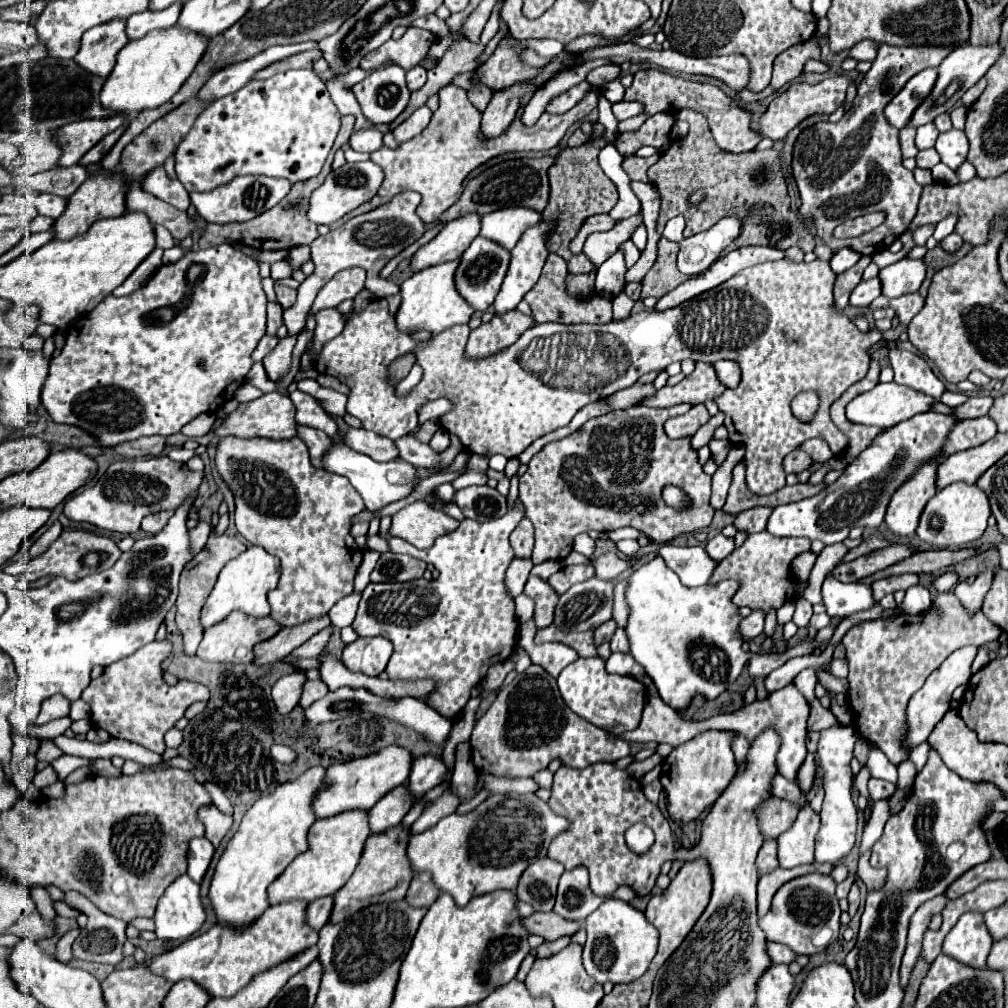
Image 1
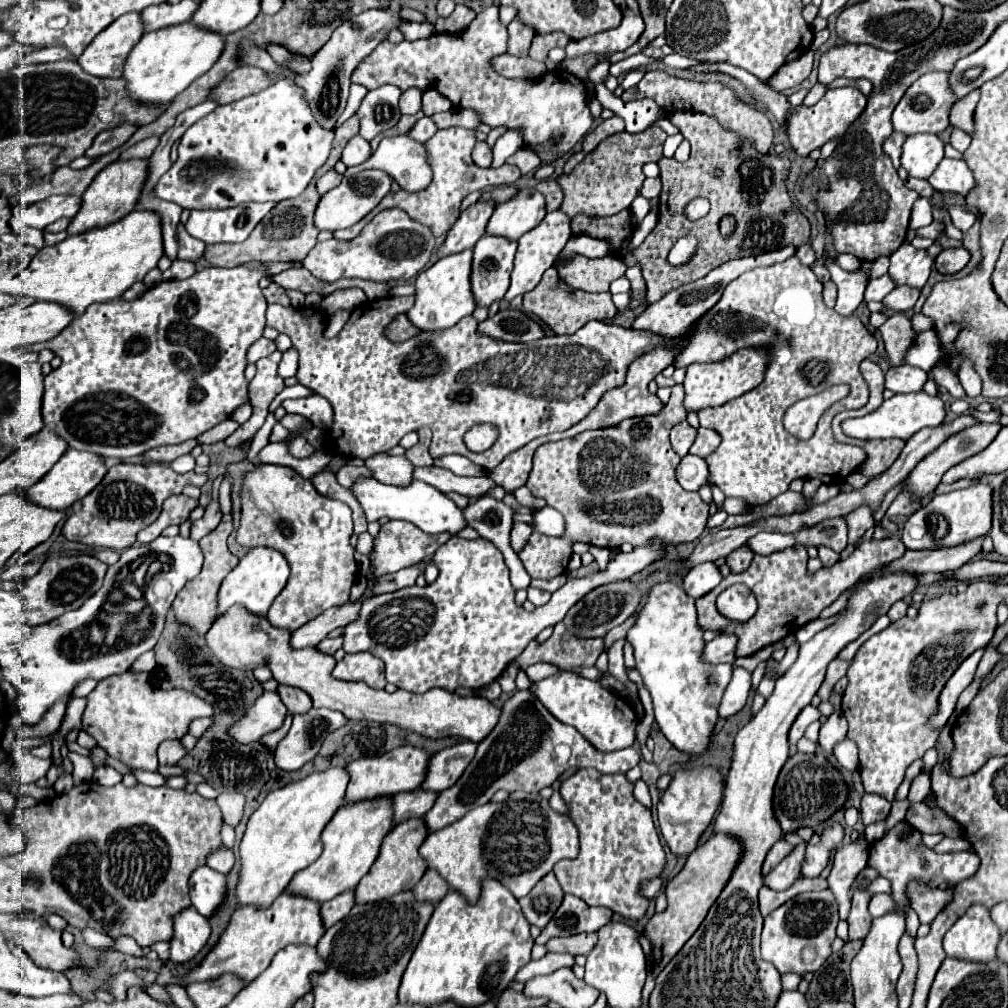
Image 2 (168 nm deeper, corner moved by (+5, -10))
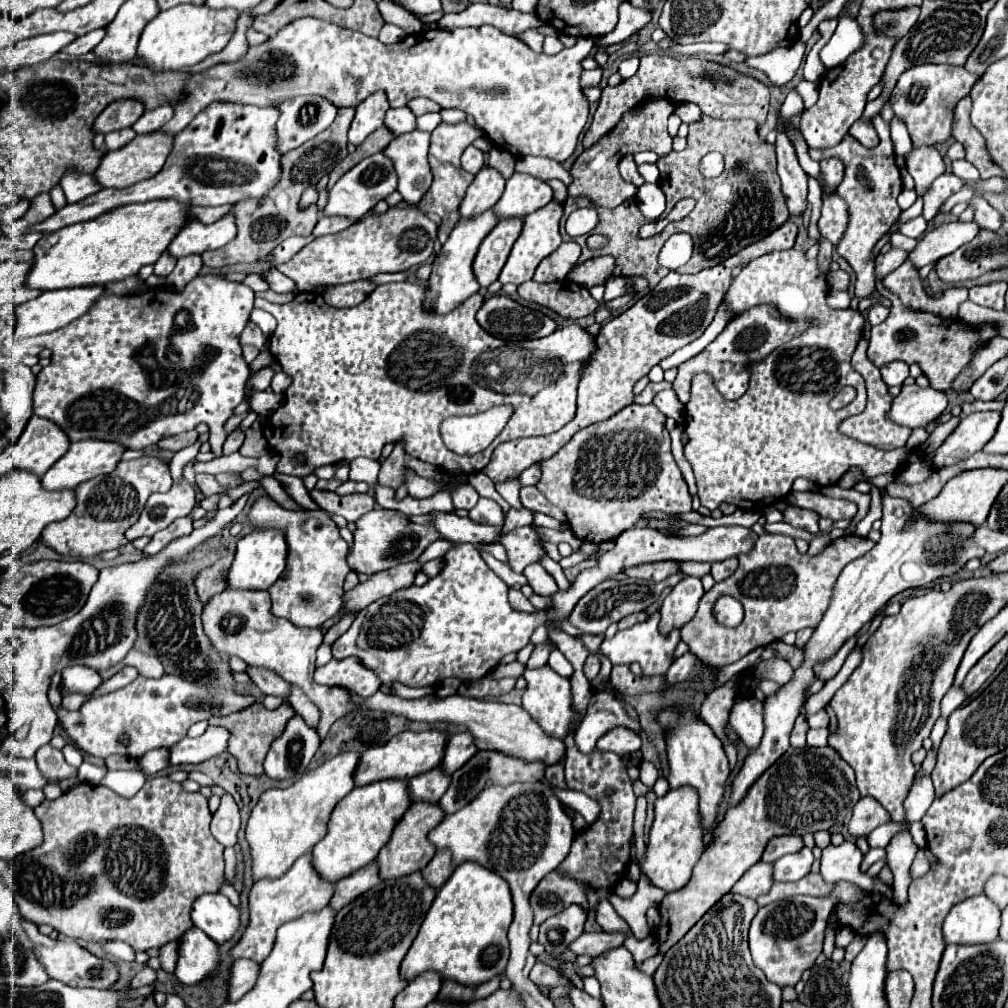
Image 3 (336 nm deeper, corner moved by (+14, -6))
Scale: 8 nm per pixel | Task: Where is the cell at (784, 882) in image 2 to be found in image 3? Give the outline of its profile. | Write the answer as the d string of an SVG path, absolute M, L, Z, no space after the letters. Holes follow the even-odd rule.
M758 862L758 864L756 864L756 872L754 872L754 868L750 868L750 870L734 884L734 888L732 888L730 892L754 900L754 898L758 898L758 896L762 896L762 894L766 894L766 892L770 890L770 886L772 886L770 872L772 872L772 864Z

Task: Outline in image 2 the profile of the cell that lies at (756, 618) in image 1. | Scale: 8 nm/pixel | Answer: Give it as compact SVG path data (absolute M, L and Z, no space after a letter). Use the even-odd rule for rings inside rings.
M721 634L707 644L707 648L703 650L703 656L705 656L705 660L711 660L715 664L719 664L719 662L733 664L737 660L735 650L737 650L737 636L735 634Z

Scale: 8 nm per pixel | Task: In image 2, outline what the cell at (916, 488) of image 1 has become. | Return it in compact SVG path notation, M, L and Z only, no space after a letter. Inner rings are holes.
M983 422L983 424L977 424L975 428L967 428L967 430L959 432L959 434L955 434L955 436L951 436L951 440L945 440L939 448L935 448L931 454L927 454L927 456L907 474L907 478L903 480L901 492L907 492L907 494L911 496L911 500L923 504L923 502L935 492L935 488L937 488L939 482L941 482L941 476L943 476L951 466L955 466L955 464L963 462L965 458L969 458L969 456L979 454L981 450L985 450L985 448L995 440L995 436L997 436L999 430L1001 430L1001 424L985 424L985 422Z

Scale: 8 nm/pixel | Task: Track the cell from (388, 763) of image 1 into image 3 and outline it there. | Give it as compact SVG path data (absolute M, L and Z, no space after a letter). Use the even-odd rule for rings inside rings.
M426 730L426 732L402 732L394 738L388 740L388 744L370 748L362 754L360 764L356 768L356 786L366 786L370 782L380 782L386 778L400 778L400 780L410 780L416 774L428 772L430 768L438 766L444 758L448 736L440 730Z

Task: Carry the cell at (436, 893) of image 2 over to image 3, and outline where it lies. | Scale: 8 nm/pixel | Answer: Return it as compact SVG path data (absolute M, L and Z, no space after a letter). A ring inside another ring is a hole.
M438 850L436 856L430 860L430 864L422 870L422 876L430 886L436 890L452 876L454 864L452 864L452 854L448 850Z

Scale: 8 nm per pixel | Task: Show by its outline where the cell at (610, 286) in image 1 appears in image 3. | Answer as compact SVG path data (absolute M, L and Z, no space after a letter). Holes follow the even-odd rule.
M644 184L638 188L638 202L640 202L640 212L648 220L660 218L660 214L666 208L666 196L658 184Z

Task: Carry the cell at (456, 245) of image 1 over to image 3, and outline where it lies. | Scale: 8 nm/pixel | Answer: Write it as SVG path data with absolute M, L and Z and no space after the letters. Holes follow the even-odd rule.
M484 166L476 174L476 178L470 184L470 188L466 192L466 198L460 206L462 218L470 218L470 216L476 216L478 212L484 212L484 210L492 208L504 192L504 182L506 180L498 170Z

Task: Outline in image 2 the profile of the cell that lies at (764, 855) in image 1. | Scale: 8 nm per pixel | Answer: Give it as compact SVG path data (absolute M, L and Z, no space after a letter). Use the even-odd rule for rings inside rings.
M779 840L779 842L775 842L773 846L771 846L771 850L767 852L767 856L765 856L765 862L763 862L763 876L767 876L785 856L787 856L787 852L791 852L791 844L787 844L787 842L783 842L783 840Z

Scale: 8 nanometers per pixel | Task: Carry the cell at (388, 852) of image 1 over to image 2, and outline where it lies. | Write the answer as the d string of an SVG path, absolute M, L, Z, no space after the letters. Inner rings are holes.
M421 818L405 820L403 824L397 824L381 844L381 852L375 858L371 870L361 878L361 882L355 888L355 904L373 904L379 900L387 900L399 892L411 890L419 878L425 874L427 866L423 864L423 858L419 856L419 844L425 840L427 828Z

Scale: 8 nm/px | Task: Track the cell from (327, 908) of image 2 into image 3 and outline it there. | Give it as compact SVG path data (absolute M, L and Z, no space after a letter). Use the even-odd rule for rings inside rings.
M370 862L368 866L360 868L358 872L342 878L336 884L336 892L330 900L330 908L340 910L344 904L350 904L350 900L362 896L366 890L370 890L372 886L376 886L380 882L378 876L378 862Z

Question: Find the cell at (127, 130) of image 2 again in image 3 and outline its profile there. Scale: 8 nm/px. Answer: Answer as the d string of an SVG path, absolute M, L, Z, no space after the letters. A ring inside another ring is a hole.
M134 98L126 100L116 100L104 108L104 112L98 116L94 130L96 132L112 132L112 130L122 130L132 126L140 116L144 114L144 104Z

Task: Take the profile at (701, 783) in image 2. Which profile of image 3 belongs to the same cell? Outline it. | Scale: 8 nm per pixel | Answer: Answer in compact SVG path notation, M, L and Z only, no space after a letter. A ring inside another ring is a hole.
M692 788L670 790L664 798L656 800L656 818L650 828L646 854L640 864L640 872L648 882L664 892L680 890L692 874L694 864L702 856L702 826L698 820L698 794Z

